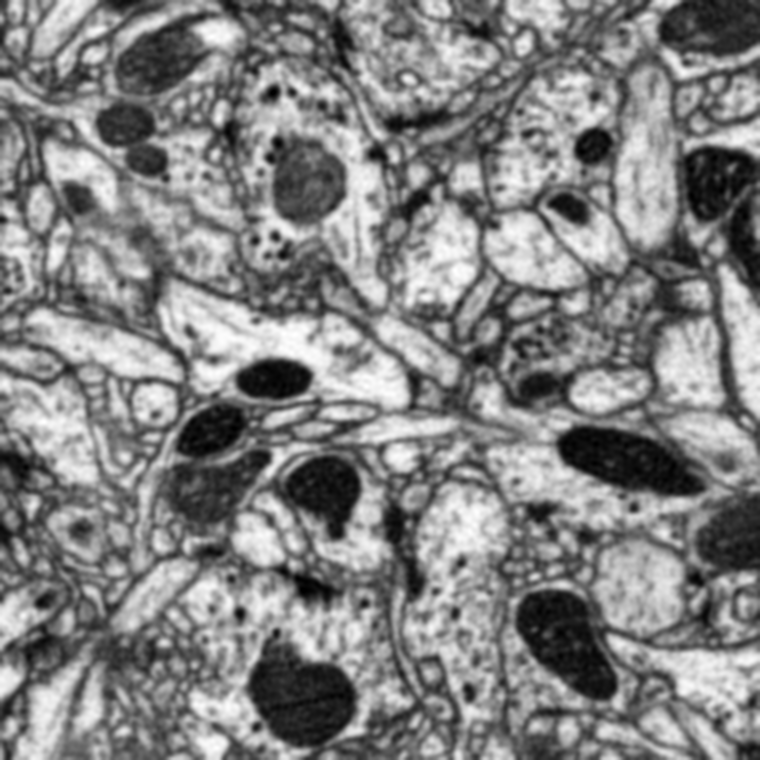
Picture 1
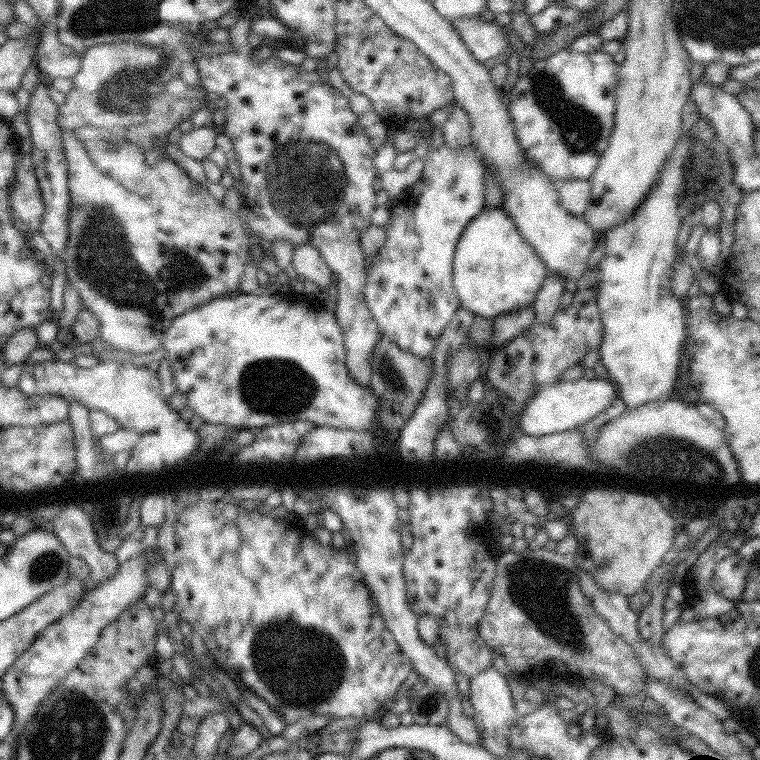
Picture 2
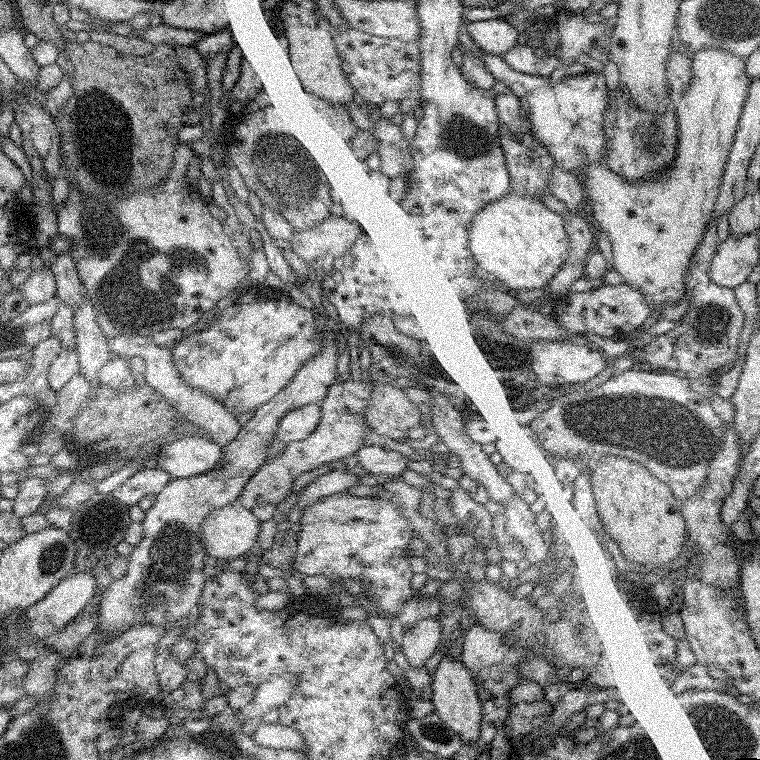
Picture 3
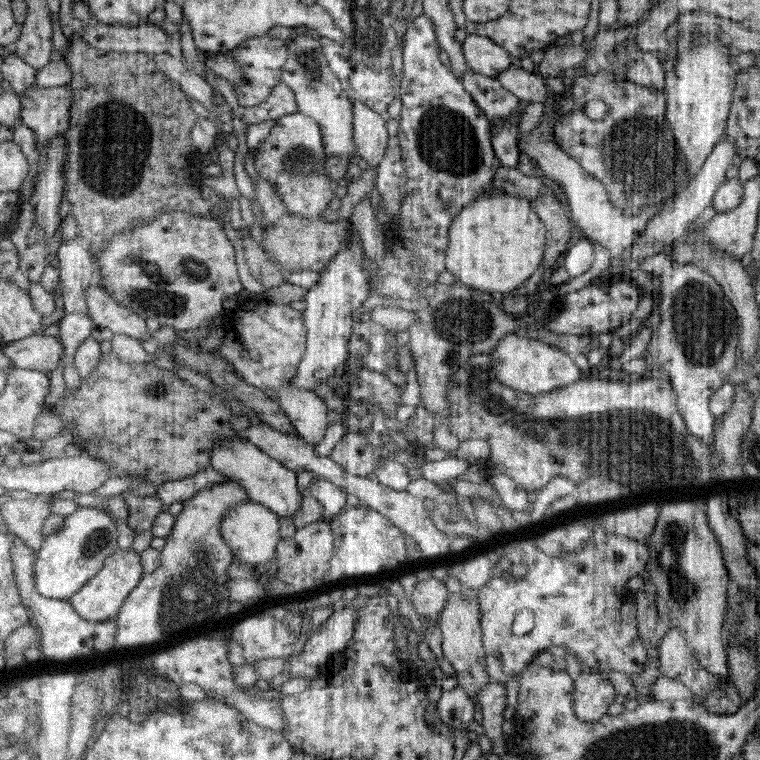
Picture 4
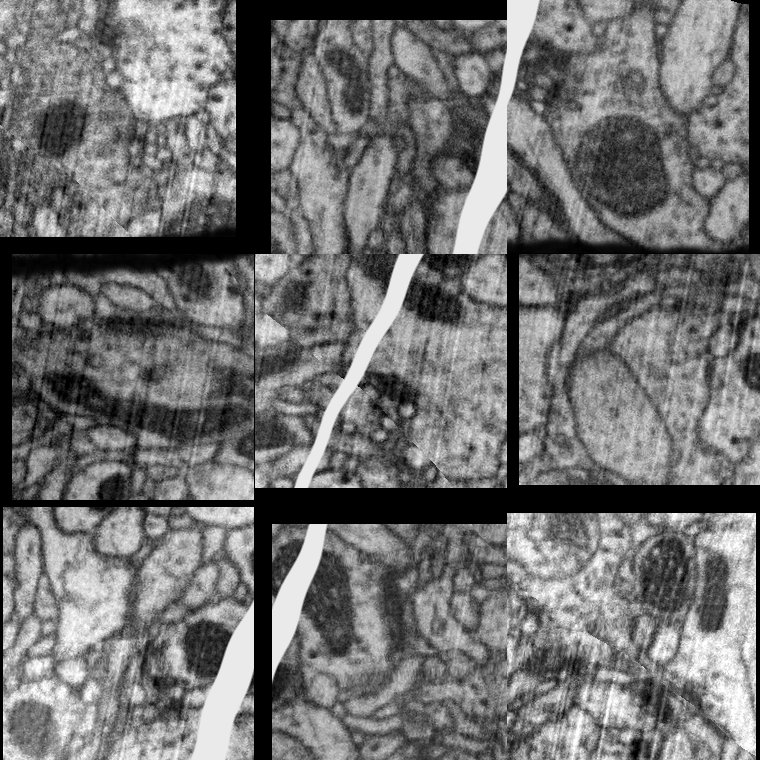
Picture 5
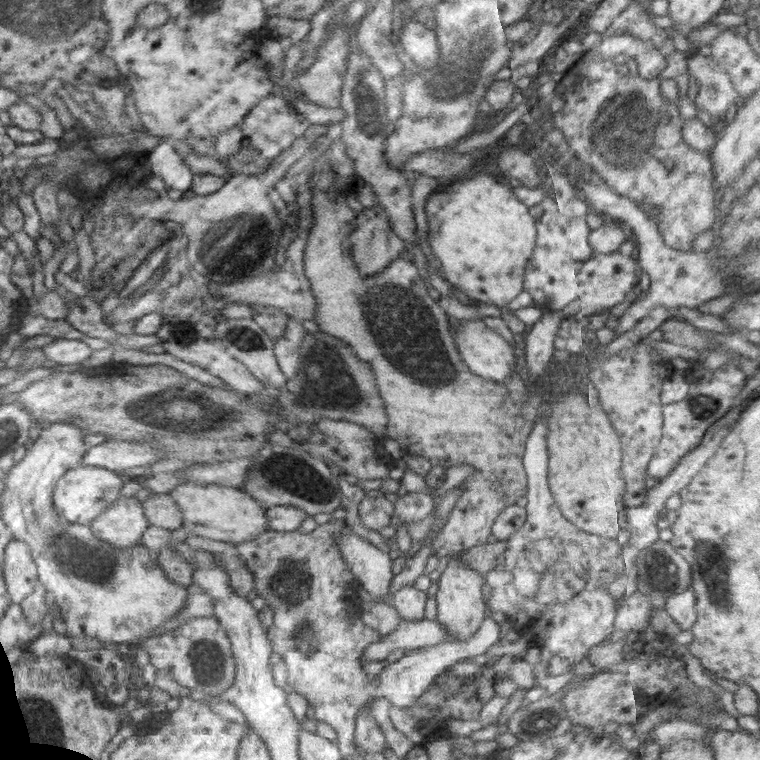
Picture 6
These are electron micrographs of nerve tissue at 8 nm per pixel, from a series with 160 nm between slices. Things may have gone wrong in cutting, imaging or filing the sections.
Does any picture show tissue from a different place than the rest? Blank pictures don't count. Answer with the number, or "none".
none

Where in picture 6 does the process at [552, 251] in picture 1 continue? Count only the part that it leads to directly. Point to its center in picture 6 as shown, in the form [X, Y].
[485, 239]

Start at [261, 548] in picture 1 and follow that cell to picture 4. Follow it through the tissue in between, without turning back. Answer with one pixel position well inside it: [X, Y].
[252, 531]

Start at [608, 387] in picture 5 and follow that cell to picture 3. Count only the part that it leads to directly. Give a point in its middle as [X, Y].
[640, 512]

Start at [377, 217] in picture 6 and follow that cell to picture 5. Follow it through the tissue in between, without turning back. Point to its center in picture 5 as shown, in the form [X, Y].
[169, 387]

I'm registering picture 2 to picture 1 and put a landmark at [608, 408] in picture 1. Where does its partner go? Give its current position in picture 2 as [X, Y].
[584, 433]

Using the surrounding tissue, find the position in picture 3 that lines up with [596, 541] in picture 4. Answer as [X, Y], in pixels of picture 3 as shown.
[618, 544]

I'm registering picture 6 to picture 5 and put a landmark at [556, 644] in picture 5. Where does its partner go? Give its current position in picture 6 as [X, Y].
[539, 656]

